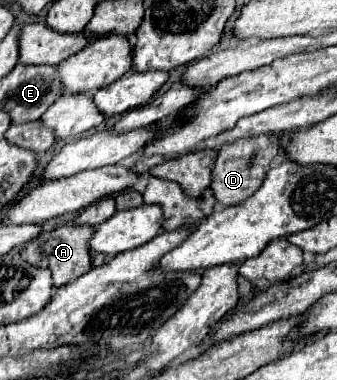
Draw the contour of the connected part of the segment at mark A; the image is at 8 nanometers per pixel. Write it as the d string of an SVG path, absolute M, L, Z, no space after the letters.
M66 224L66 226L60 226L50 232L40 232L34 240L24 244L24 248L20 250L20 258L24 262L30 262L36 268L48 268L52 272L52 284L56 288L64 286L68 282L76 280L78 276L86 274L92 268L90 250L86 250L86 242L90 240L92 232L94 232L94 228L90 228L90 226L74 226L74 224Z

